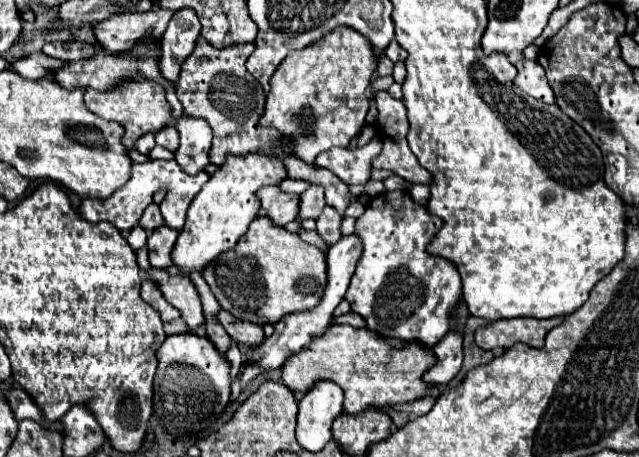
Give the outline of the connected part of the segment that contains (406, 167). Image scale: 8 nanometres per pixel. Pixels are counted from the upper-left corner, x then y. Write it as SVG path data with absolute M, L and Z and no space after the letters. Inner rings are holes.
M387 91L375 93L375 103L377 103L377 111L379 111L375 125L377 125L379 137L381 137L381 141L383 141L383 149L381 149L381 153L373 159L371 167L373 167L373 169L389 169L391 173L395 173L395 175L399 175L399 177L403 177L403 179L407 179L407 181L411 181L411 183L431 185L431 183L433 183L433 175L431 175L427 169L423 169L423 167L419 165L419 161L415 159L415 155L413 155L411 149L409 149L409 143L407 143L409 123L407 123L407 115L405 115L407 111L405 111L405 107L403 107L397 99L393 99Z

